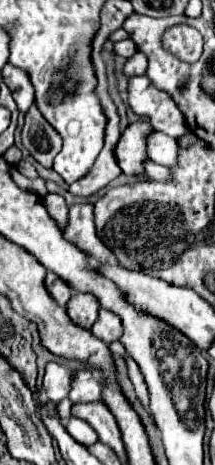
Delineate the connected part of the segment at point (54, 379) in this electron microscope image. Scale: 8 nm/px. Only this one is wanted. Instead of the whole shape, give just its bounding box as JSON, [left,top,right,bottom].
[42,362,72,404]

